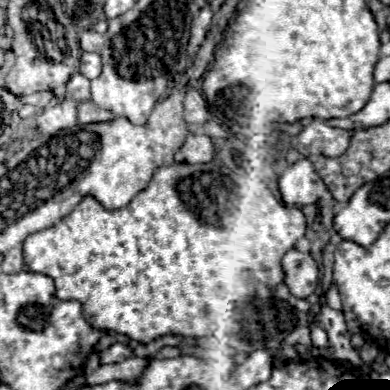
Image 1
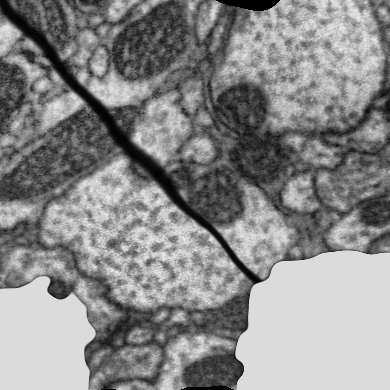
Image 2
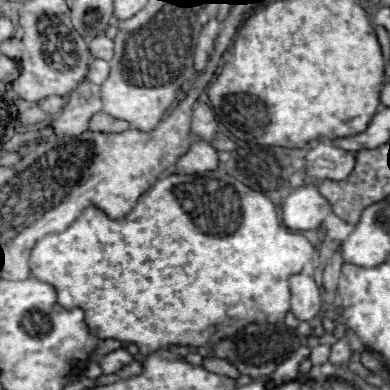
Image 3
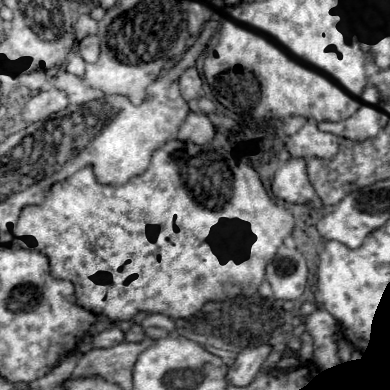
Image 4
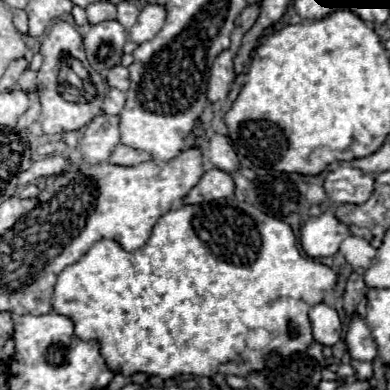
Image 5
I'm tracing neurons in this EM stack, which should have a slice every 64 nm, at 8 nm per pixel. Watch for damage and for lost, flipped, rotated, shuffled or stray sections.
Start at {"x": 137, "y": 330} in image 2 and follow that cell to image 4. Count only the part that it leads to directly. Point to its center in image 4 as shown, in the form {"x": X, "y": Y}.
{"x": 112, "y": 337}

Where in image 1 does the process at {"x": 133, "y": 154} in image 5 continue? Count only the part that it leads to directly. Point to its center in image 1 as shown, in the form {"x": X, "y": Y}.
{"x": 88, "y": 112}

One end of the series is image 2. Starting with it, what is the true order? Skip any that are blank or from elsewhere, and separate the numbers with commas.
2, 4, 1, 3, 5

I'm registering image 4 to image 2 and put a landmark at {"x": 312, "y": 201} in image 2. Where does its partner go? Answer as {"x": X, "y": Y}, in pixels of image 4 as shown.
{"x": 303, "y": 187}

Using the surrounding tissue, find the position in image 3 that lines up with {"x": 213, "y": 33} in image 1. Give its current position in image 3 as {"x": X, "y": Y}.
{"x": 221, "y": 39}

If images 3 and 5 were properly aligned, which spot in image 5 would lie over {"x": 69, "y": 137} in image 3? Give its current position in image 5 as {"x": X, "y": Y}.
{"x": 86, "y": 167}

